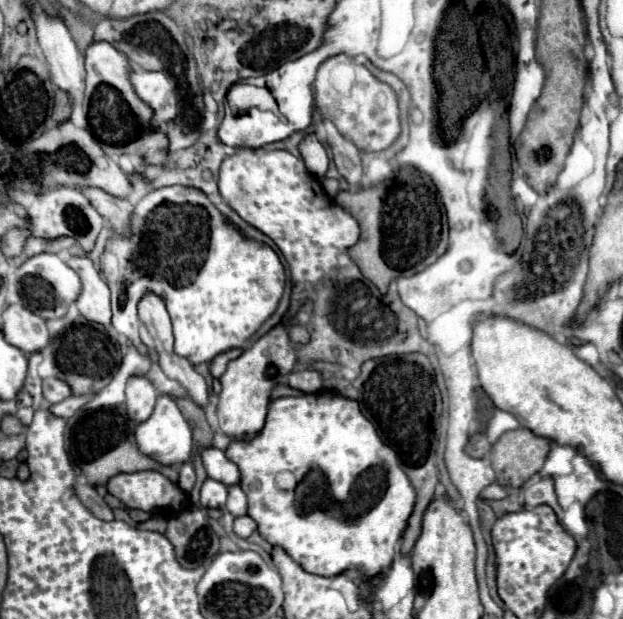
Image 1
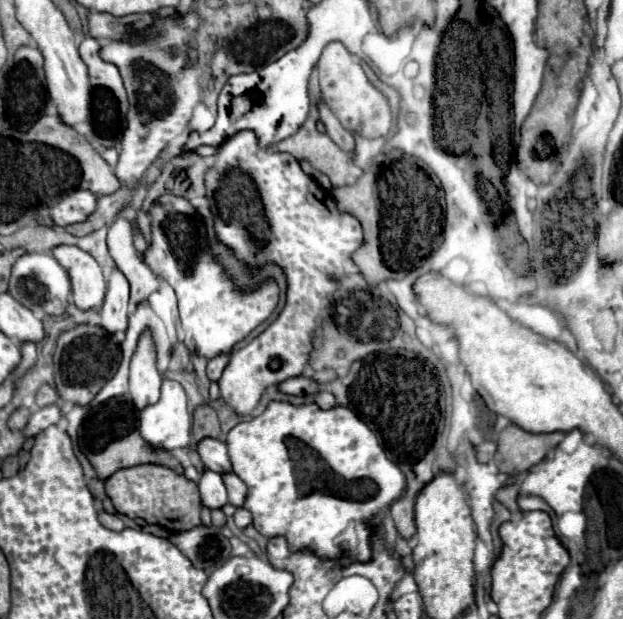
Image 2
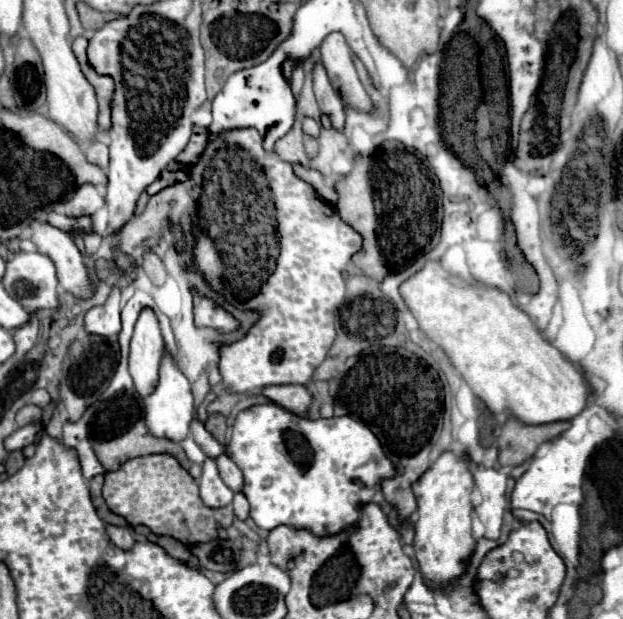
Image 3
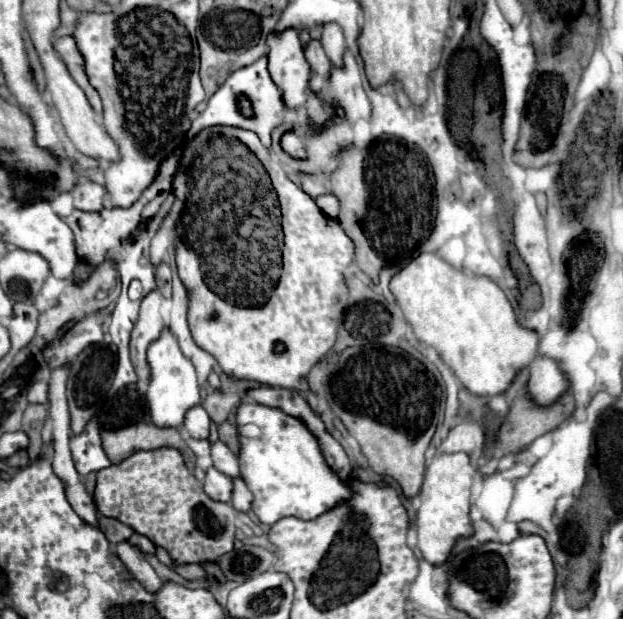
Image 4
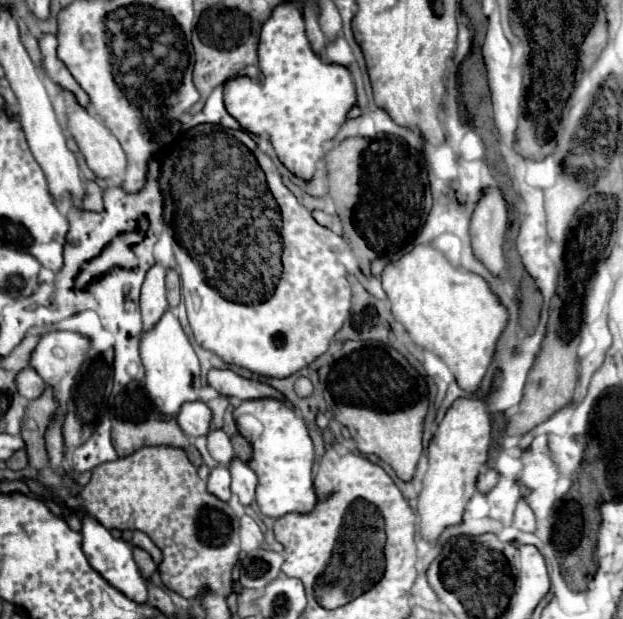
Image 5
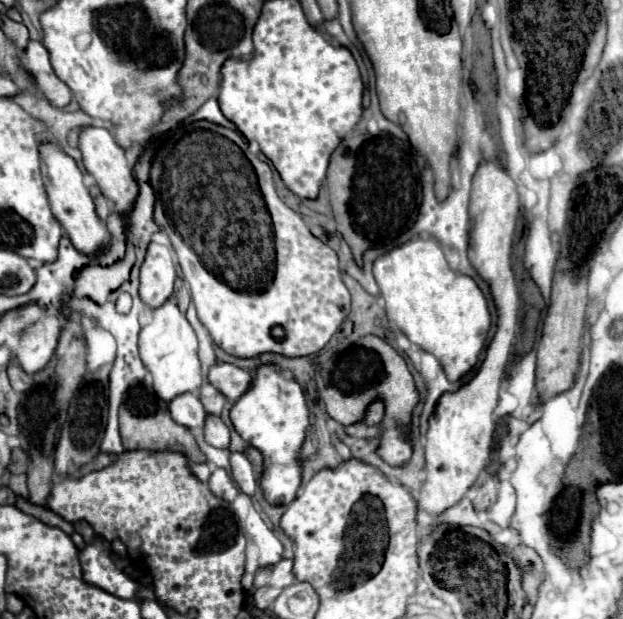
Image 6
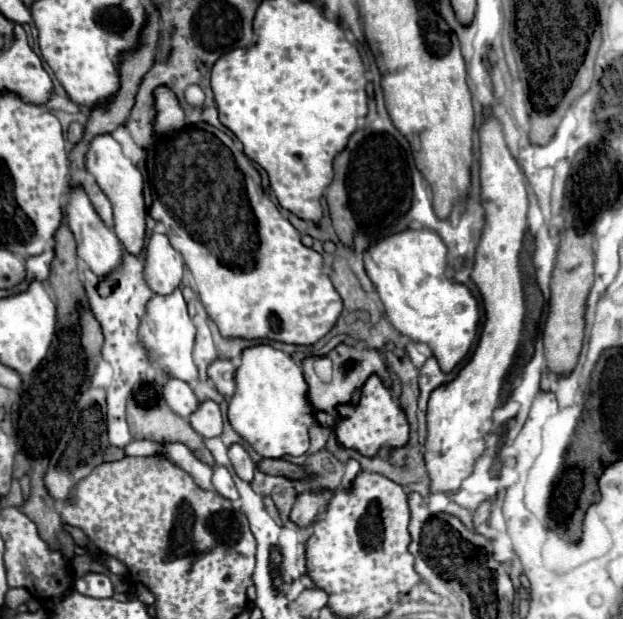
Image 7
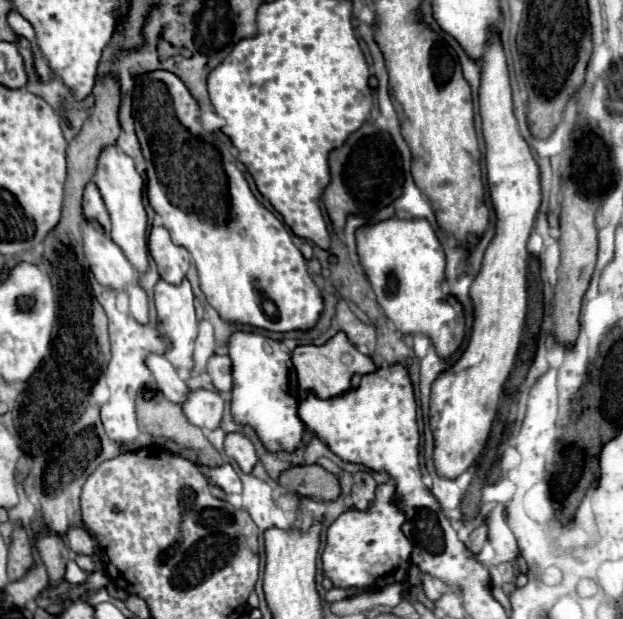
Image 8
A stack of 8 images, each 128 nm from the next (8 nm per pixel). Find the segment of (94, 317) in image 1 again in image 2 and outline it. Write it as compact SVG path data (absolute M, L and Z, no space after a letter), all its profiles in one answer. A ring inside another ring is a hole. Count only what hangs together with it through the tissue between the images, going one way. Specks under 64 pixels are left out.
M56 246L56 260L72 276L72 296L80 310L100 310L106 296L106 282L98 262L76 246Z

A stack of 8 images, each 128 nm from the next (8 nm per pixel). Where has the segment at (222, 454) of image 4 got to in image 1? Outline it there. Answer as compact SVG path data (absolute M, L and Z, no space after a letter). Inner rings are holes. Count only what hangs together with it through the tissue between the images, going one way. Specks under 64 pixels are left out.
M230 486L230 488L228 488L226 510L228 510L234 518L246 514L246 494L242 492L240 486Z

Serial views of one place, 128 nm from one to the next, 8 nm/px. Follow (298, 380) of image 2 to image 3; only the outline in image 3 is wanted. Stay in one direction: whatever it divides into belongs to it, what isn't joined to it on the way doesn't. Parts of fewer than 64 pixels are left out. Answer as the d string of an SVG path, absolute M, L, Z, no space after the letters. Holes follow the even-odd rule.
M284 384L284 386L268 386L262 390L262 394L266 398L270 398L272 402L276 402L278 406L284 406L290 412L296 412L298 416L304 416L312 396L308 392L306 386L300 384Z

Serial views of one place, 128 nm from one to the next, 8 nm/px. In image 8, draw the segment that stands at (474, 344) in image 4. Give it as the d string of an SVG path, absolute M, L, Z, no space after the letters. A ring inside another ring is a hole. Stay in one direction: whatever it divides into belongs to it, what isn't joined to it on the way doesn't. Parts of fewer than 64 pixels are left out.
M390 218L356 232L358 256L370 286L384 314L402 334L424 334L434 340L434 348L442 360L448 360L462 344L466 334L464 308L458 300L444 300L440 294L444 280L444 250L426 220Z

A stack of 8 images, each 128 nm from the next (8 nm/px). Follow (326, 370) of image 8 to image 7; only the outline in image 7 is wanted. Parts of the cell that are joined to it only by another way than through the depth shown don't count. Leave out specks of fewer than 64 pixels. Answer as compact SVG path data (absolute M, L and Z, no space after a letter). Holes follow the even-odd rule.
M340 344L340 346L336 346L336 348L330 352L330 360L332 360L332 364L334 364L334 378L332 378L332 382L322 382L322 380L312 372L310 360L304 360L304 376L306 376L308 386L310 386L308 394L310 394L312 406L314 406L316 410L322 410L322 412L334 416L336 420L340 418L336 408L338 408L340 404L348 404L350 398L352 398L352 392L354 392L356 388L362 388L372 374L378 374L380 380L382 380L388 388L392 388L392 376L390 376L388 364L386 364L386 360L384 360L384 356L382 356L380 350L374 350L374 348L360 348L360 350L356 350L356 348L352 348L352 346Z

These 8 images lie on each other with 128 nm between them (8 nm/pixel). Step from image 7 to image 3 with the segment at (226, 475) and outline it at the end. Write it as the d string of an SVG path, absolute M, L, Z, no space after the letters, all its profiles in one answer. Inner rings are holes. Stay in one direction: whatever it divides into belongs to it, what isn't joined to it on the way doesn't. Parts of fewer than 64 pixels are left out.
M210 458L204 462L204 472L202 472L198 484L200 484L200 496L208 508L228 506L234 498L234 492L222 482L216 462Z

